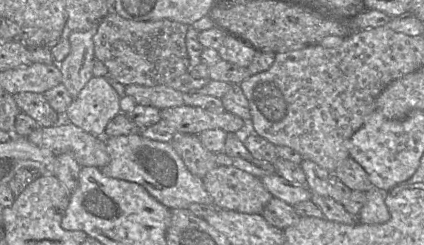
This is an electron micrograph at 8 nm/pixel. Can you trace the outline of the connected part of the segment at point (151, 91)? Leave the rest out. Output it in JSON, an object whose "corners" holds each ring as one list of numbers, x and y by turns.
{"corners":[[130,84,125,86,125,92,137,104,153,106,160,110,184,105,184,93,167,85,143,86]]}

